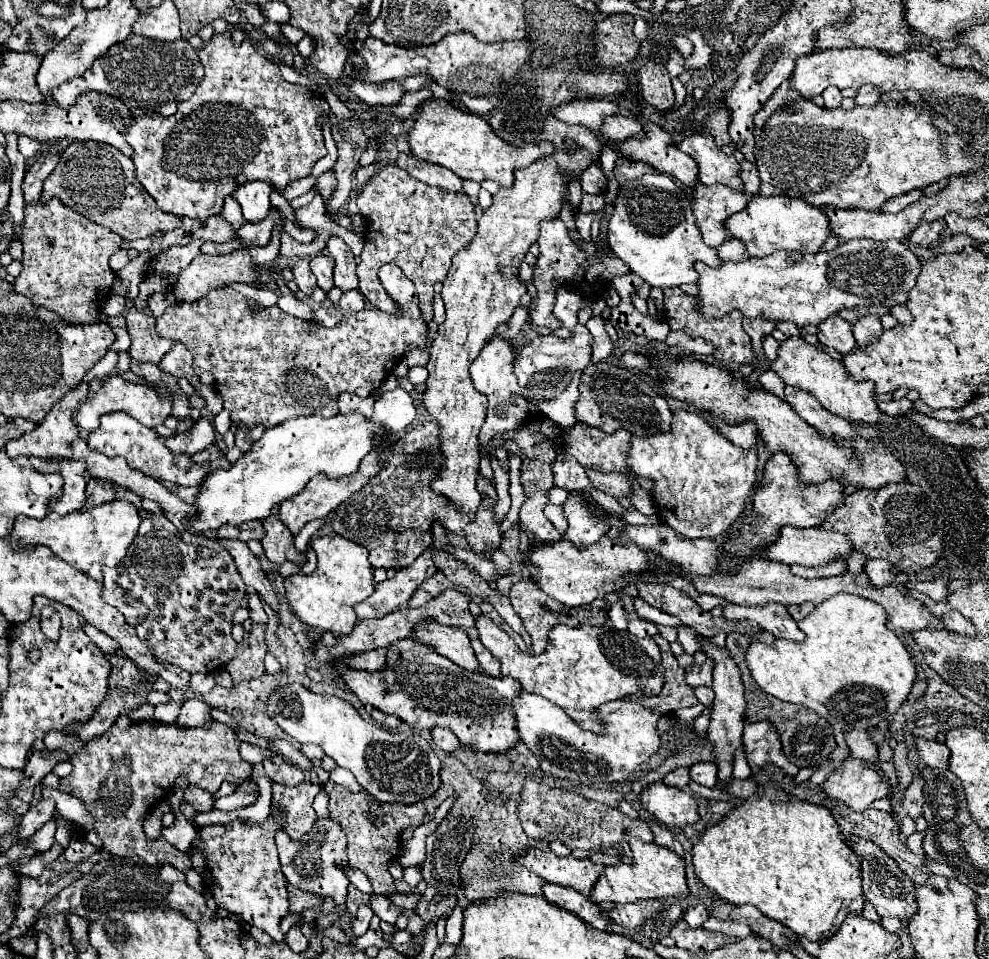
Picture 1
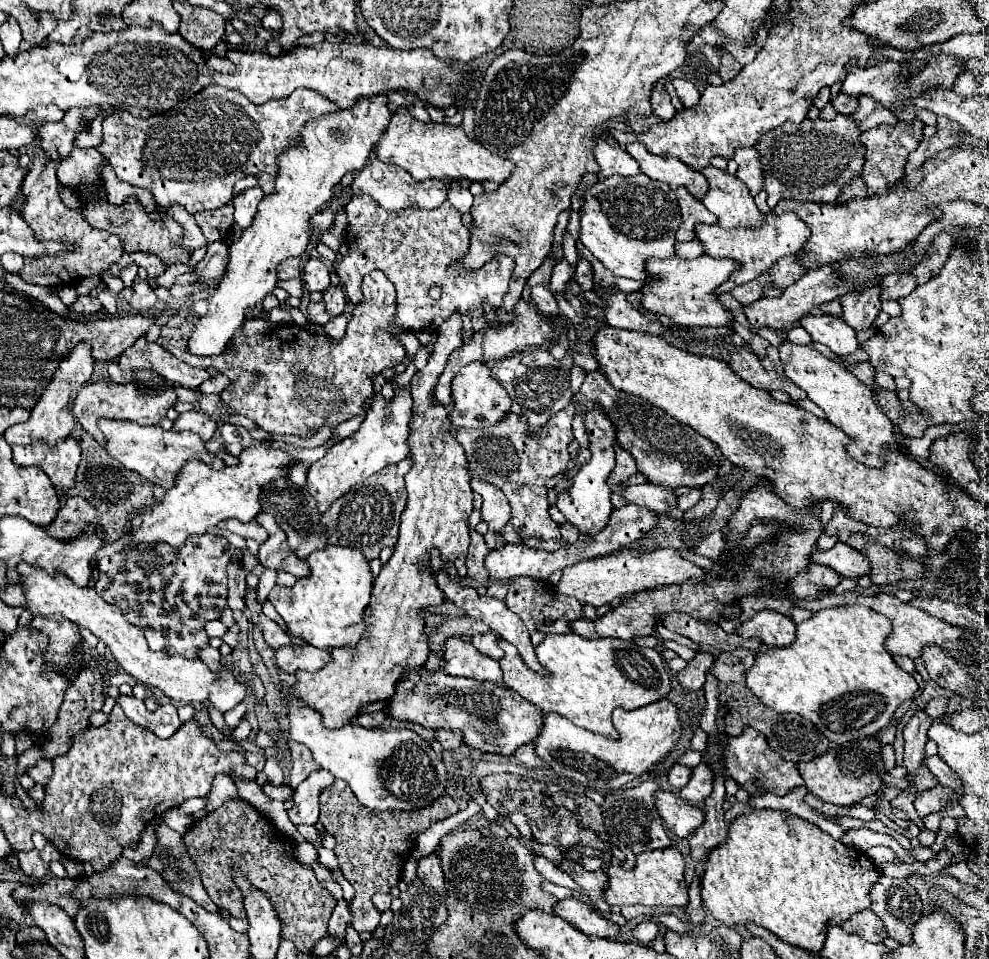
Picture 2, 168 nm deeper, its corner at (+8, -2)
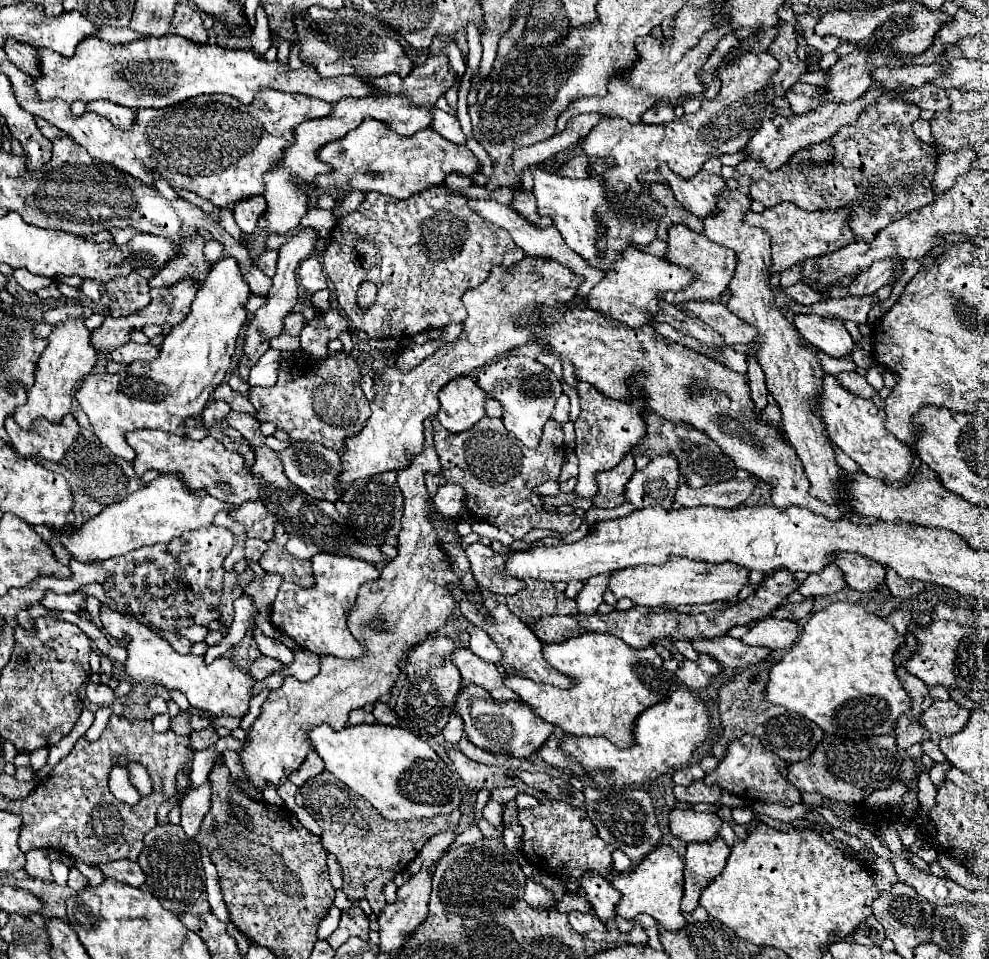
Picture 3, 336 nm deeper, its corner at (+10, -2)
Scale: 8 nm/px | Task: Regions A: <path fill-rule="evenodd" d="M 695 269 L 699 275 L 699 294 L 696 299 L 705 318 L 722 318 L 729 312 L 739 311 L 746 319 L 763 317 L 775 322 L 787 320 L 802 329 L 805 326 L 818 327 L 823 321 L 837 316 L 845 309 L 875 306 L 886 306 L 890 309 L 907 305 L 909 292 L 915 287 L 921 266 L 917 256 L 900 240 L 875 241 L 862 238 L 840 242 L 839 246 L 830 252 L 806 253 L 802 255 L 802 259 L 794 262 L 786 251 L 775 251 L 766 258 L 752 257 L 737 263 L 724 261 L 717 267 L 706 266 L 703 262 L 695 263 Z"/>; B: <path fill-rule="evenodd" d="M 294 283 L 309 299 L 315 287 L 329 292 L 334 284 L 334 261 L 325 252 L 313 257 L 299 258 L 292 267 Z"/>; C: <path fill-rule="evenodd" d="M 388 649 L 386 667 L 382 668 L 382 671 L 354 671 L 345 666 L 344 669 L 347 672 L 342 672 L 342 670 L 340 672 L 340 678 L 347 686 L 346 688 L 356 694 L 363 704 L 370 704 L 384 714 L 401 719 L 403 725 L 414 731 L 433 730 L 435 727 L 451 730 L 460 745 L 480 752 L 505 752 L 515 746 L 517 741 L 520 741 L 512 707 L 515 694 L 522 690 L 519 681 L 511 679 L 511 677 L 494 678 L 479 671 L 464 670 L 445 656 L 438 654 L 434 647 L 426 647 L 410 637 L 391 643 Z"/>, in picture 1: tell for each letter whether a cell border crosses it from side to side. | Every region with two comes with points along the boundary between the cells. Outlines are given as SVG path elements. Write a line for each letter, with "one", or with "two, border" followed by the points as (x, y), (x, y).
A: one
B: two, border (309, 258), (309, 269), (315, 276), (318, 286)
C: one

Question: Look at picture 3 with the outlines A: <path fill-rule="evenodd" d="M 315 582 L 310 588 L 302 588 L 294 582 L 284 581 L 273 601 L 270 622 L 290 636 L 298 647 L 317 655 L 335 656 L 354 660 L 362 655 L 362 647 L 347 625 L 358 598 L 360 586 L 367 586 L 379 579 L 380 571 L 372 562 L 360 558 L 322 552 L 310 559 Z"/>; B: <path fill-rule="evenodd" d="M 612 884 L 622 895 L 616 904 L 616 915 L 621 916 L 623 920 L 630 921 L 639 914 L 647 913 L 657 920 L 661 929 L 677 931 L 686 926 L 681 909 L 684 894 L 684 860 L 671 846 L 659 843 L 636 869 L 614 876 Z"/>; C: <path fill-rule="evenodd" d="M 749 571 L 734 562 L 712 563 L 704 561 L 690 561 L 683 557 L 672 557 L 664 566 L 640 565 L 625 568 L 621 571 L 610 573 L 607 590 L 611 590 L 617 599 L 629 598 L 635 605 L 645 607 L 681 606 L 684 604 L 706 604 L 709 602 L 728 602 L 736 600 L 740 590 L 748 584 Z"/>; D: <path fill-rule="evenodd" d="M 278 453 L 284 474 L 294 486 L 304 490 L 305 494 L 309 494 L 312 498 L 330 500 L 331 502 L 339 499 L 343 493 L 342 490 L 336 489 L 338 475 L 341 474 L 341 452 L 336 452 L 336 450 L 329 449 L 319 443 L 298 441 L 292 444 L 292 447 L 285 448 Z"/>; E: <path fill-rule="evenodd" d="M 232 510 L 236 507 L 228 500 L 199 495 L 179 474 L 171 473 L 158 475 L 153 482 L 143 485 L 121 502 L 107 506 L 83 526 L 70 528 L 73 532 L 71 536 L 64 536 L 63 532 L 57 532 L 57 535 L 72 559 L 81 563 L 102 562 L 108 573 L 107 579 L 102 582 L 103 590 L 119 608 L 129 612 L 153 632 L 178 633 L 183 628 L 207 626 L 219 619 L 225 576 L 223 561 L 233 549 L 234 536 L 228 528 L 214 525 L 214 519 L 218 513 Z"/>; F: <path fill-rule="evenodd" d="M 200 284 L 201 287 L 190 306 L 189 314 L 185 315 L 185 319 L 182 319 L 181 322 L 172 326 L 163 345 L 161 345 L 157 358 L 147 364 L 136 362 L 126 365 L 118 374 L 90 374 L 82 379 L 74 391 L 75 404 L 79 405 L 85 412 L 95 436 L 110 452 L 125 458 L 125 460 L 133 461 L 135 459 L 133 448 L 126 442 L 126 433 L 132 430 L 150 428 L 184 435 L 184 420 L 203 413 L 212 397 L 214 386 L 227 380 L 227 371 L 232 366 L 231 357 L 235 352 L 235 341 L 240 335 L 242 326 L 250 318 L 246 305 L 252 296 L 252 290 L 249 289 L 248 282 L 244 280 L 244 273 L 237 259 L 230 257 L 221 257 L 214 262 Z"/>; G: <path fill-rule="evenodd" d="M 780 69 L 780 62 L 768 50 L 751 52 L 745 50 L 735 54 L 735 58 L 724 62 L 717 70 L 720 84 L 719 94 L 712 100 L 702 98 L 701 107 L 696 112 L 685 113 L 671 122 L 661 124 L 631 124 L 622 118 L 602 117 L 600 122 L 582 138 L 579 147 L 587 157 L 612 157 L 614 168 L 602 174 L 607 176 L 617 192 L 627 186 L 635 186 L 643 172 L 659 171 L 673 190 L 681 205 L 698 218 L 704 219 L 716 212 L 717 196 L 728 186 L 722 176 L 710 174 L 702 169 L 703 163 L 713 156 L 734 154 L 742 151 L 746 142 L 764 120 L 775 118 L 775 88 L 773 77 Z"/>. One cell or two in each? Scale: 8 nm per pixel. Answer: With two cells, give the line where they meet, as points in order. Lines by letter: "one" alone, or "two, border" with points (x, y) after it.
A: one
B: one
C: one
D: one
E: two, border (213, 525), (188, 529), (171, 541), (137, 547), (123, 555), (101, 561)
F: one
G: two, border (658, 169), (665, 163), (675, 173), (688, 178), (701, 170)

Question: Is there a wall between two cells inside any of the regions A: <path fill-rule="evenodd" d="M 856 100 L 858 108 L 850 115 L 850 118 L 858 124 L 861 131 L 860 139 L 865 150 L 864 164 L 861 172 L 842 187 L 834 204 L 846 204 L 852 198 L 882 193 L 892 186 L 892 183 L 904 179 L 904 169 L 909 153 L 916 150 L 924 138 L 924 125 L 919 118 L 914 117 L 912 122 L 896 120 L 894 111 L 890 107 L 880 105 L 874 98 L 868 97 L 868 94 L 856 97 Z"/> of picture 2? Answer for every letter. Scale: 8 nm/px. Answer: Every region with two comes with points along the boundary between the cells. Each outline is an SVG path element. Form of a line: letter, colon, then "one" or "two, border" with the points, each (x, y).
A: two, border (896, 121), (880, 123), (861, 132)

